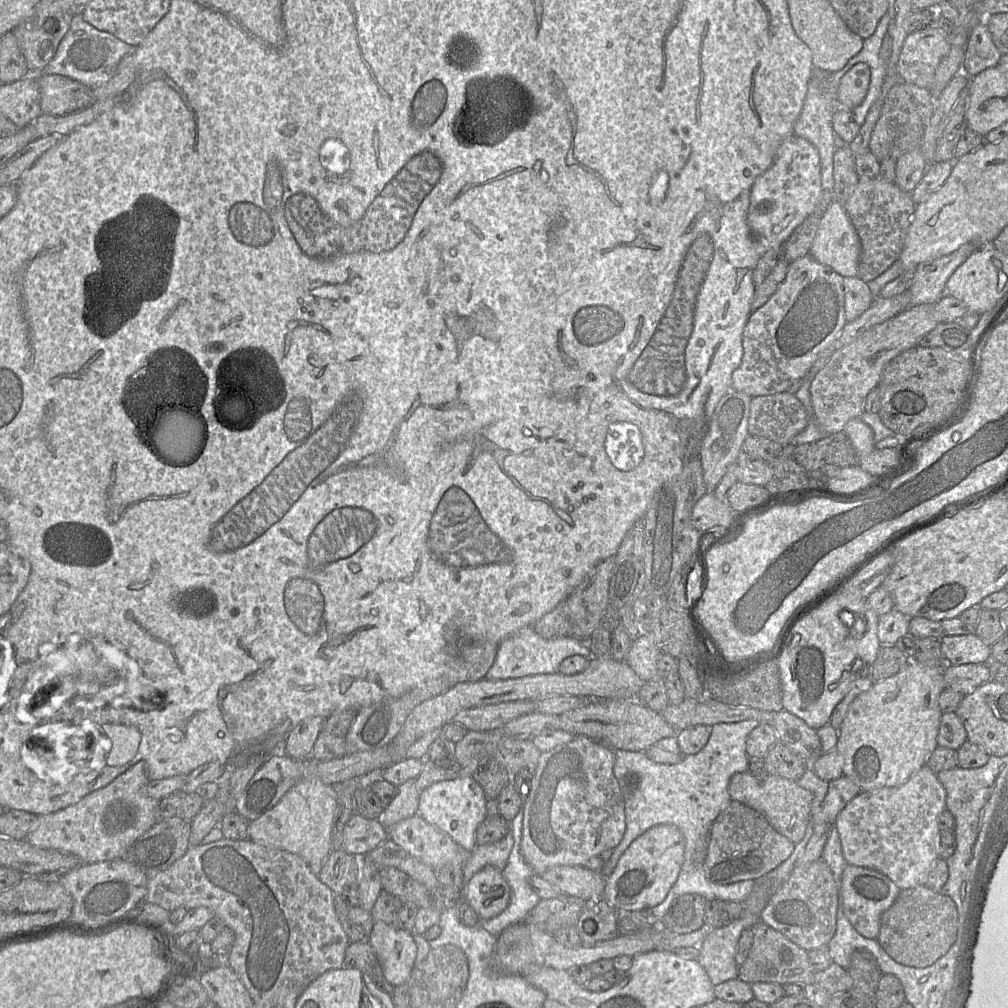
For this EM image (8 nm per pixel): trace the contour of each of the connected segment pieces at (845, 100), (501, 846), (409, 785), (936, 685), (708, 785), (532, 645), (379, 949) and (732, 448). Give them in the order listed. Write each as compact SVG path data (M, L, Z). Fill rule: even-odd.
M860 62L849 69L838 86L840 106L852 110L860 105L869 89L871 71L866 63Z
M511 822L506 836L498 842L478 845L470 852L469 857L462 865L464 885L481 869L486 866L494 866L503 870L514 844Z
M416 779L404 782L397 789L397 795L377 819L385 829L418 813L420 792L416 787Z
M908 657L905 667L897 674L873 683L872 687L855 698L839 729L836 746L843 757L843 775L859 786L861 792L905 783L922 766L937 745L937 734L942 712L938 698L945 689L944 668L923 665Z
M756 720L715 724L703 749L696 754L683 755L682 760L676 764L657 763L651 760L645 751L614 750L616 758L613 771L625 798L626 830L616 847L606 849L598 855L605 862L601 870L602 875L608 877L630 844L656 825L675 825L684 837L684 861L679 876L665 899L651 908L658 922L664 917L672 901L682 894L694 893L703 896L706 900L739 902L751 893L755 883L753 880L728 885L709 882L705 877L704 860L710 828L718 815L732 801L728 792L730 779L734 774L748 772L750 761L746 752L746 740L759 724ZM642 770L642 782L631 784L636 772Z
M532 626L523 627L499 644L495 660L484 678L502 680L536 674L557 673L561 662L569 656L592 657L586 641L571 637L545 639L538 635Z
M377 921L368 941L378 957L387 981L394 987L404 983L414 968L417 956L413 933Z
M730 390L717 404L712 415L708 432L700 446L699 458L707 492L713 492L728 468L736 463L742 454L742 446L749 435L748 420L752 397Z

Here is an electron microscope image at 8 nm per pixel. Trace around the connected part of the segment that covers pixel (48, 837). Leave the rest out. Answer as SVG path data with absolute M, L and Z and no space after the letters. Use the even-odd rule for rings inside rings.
M139 761L133 766L131 766L124 773L117 776L111 783L107 786L100 788L96 791L89 793L84 796L79 802L76 804L70 805L66 808L58 810L53 813L38 815L38 825L29 833L26 840L33 846L43 849L53 849L60 852L66 852L76 855L80 858L83 864L93 864L97 862L104 862L114 859L122 858L128 848L146 831L148 831L153 825L155 825L159 821L159 802L161 800L154 799L146 794L146 787L150 784L150 780L147 776L146 771L146 763L144 761Z

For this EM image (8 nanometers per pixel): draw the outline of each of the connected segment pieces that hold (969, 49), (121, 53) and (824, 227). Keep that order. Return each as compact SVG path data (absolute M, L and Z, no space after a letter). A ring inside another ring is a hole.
M985 23L977 24L967 40L962 72L973 77L981 71L997 66L1002 54L993 43L989 29Z
M81 14L75 15L45 73L63 75L93 89L108 82L120 61L132 50L132 46L113 34L100 31L87 23Z
M836 201L827 207L809 254L845 277L856 277L861 244L844 208Z

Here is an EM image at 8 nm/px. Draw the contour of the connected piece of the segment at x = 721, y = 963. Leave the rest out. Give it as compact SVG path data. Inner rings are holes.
M744 916L727 926L713 928L700 945L697 961L704 968L714 986L738 978L739 966L735 954L741 933L760 921L758 916Z

